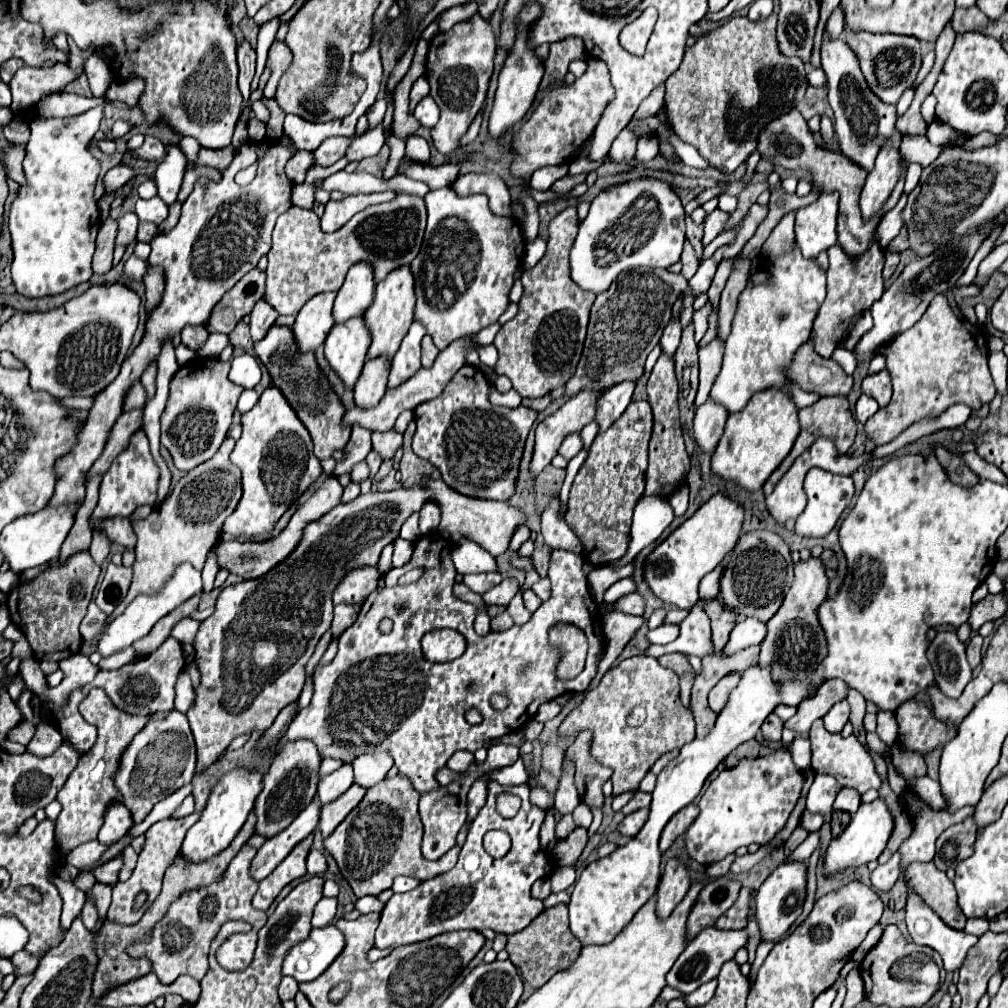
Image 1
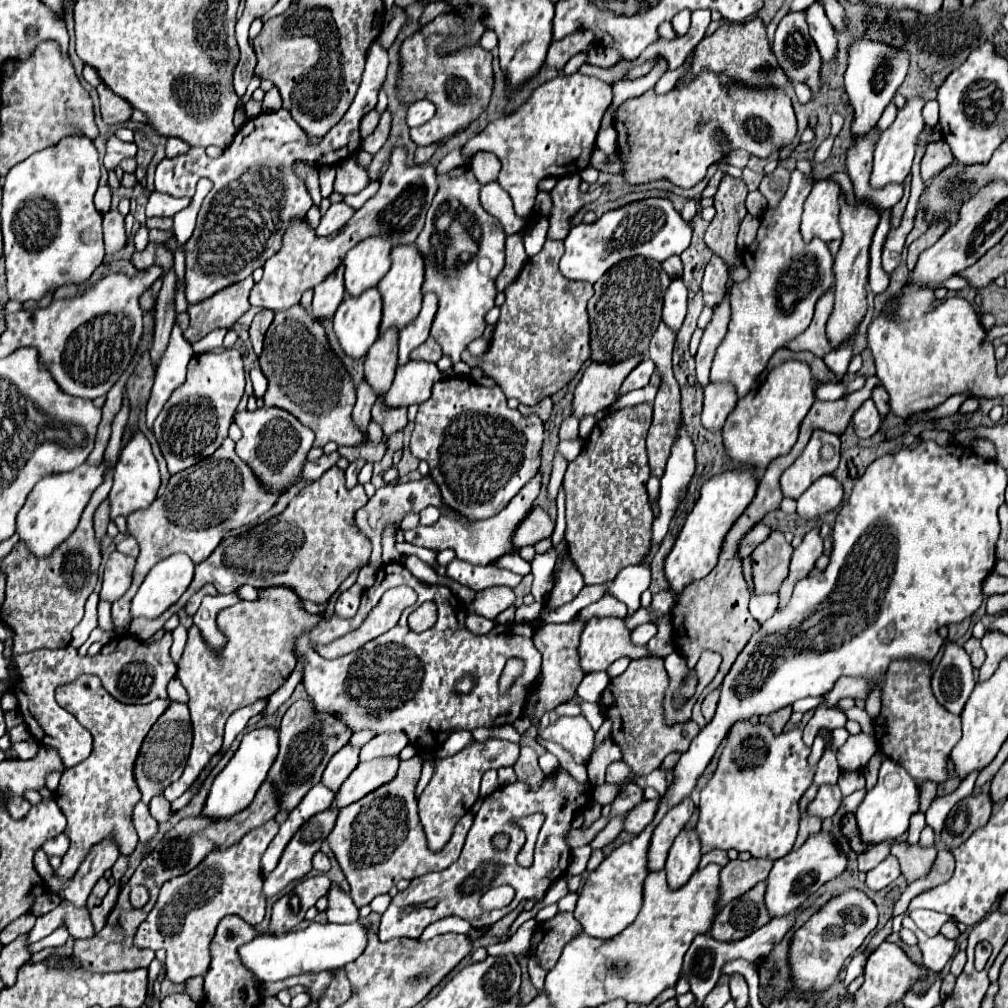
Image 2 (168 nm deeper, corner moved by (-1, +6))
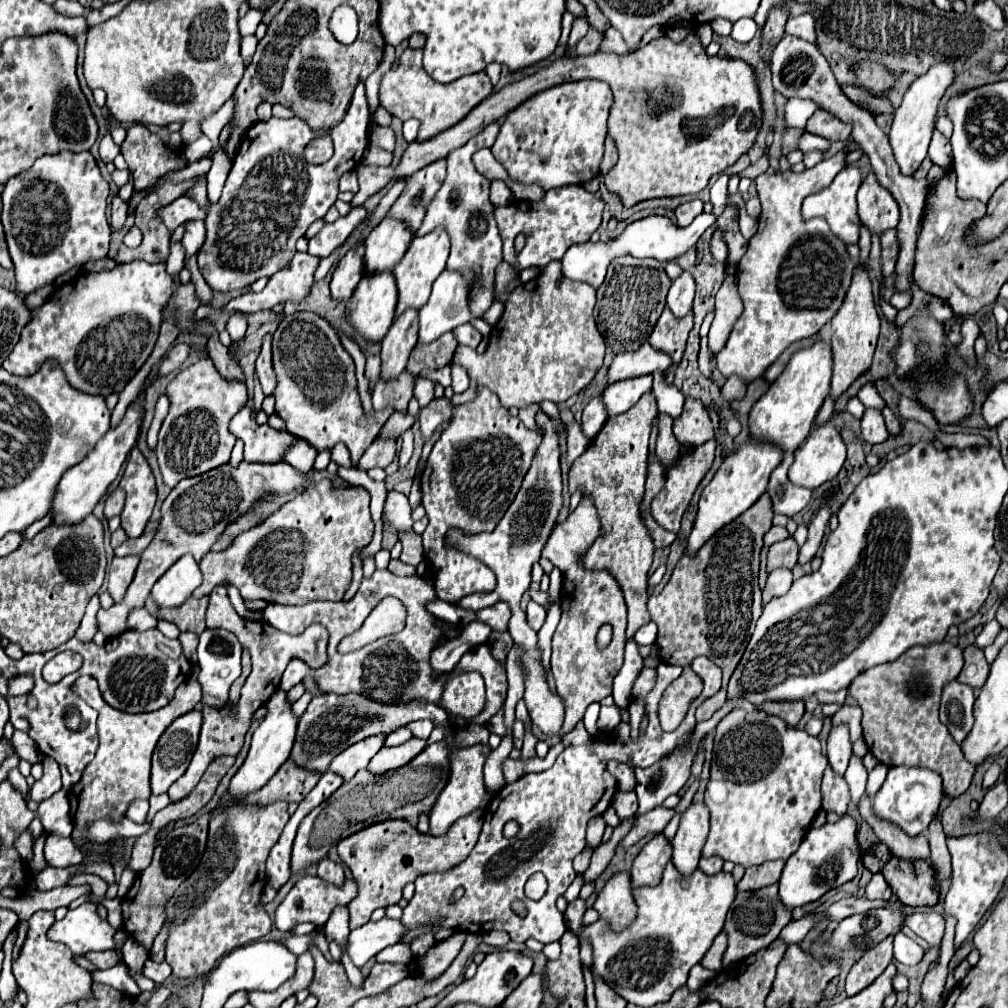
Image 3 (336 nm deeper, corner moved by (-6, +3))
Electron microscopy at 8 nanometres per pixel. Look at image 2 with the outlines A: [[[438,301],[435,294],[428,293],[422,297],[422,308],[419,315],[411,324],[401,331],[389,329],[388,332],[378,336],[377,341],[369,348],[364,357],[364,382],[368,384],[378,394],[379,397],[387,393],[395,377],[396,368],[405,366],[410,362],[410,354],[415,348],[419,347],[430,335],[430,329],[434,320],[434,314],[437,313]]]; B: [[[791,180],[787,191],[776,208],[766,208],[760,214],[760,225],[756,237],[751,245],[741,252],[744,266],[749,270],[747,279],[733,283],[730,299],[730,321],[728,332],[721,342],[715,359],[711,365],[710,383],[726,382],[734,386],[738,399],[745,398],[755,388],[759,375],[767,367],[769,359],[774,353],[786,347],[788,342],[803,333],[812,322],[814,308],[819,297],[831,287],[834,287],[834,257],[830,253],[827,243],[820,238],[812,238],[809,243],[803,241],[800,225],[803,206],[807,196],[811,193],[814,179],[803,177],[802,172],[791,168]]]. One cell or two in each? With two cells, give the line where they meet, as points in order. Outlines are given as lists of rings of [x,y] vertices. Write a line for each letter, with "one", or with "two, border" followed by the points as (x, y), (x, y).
A: two, border (399, 331), (397, 334), (398, 366)
B: one

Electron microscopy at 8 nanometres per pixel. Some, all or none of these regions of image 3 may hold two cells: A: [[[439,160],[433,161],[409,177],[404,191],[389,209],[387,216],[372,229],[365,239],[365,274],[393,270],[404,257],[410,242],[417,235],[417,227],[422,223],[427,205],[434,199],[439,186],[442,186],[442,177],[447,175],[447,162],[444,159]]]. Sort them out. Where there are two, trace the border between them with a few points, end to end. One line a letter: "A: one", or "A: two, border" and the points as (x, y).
A: two, border (387, 216), (393, 215), (401, 219), (415, 235)

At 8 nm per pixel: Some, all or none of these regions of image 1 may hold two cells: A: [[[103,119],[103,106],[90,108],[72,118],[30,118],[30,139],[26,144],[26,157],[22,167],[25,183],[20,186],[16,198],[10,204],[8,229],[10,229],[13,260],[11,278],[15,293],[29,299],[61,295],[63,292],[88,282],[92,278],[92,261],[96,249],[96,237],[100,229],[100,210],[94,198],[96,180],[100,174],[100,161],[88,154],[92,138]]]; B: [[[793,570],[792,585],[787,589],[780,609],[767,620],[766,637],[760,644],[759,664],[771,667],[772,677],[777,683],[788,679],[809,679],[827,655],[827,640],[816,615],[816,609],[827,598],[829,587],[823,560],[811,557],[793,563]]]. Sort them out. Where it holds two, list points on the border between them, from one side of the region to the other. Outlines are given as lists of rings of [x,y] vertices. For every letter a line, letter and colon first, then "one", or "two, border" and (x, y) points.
A: one
B: one

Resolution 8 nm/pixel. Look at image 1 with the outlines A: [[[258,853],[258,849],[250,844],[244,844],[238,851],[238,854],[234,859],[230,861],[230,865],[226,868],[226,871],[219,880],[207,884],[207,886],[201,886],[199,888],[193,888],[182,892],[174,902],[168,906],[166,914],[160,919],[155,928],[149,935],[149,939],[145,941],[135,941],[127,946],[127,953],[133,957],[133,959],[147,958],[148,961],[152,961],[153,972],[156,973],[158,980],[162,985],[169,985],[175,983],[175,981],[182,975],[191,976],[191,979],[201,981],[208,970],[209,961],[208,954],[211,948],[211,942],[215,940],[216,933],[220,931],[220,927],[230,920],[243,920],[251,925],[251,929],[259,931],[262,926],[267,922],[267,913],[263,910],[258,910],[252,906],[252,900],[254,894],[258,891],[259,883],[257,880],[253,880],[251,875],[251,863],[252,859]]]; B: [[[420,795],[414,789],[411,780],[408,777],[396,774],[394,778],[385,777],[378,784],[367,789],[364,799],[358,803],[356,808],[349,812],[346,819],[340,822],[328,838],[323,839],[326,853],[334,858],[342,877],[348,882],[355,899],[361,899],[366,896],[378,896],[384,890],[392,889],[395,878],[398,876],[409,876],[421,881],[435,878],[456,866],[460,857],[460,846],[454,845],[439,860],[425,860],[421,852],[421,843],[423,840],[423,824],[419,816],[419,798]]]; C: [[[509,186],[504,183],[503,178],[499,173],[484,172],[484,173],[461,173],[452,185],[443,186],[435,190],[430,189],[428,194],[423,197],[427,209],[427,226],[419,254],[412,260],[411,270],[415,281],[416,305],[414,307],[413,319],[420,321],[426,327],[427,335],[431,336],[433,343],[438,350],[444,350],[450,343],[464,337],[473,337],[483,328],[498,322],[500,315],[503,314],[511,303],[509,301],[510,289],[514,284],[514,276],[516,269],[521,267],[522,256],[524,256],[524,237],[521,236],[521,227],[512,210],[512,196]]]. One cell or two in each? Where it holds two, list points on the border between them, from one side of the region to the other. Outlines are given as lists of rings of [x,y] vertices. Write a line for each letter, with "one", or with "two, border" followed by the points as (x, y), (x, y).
A: one
B: one
C: two, border (451, 185), (460, 195), (482, 193), (487, 198), (487, 206), (493, 213), (512, 217)

